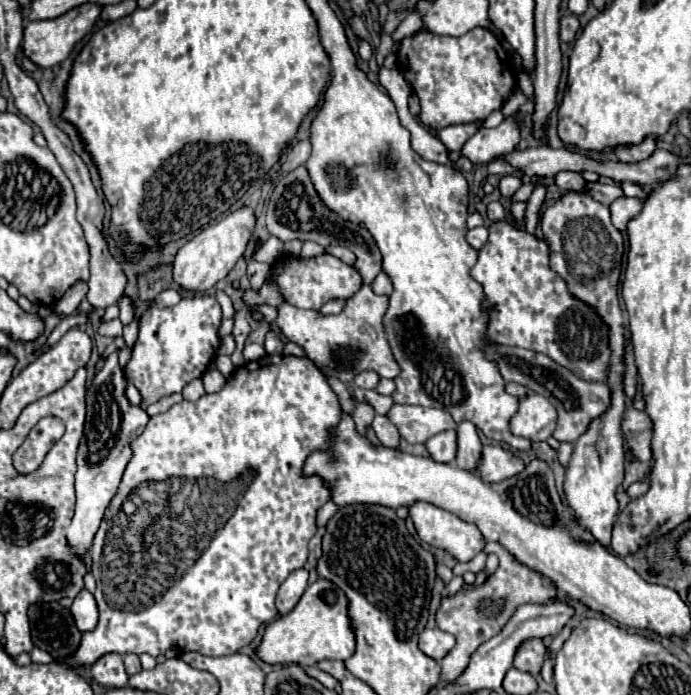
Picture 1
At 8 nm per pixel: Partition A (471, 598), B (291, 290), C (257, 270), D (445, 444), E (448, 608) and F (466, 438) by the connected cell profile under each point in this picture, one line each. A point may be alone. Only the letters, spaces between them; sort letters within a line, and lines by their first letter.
A E
B
C
D
F

